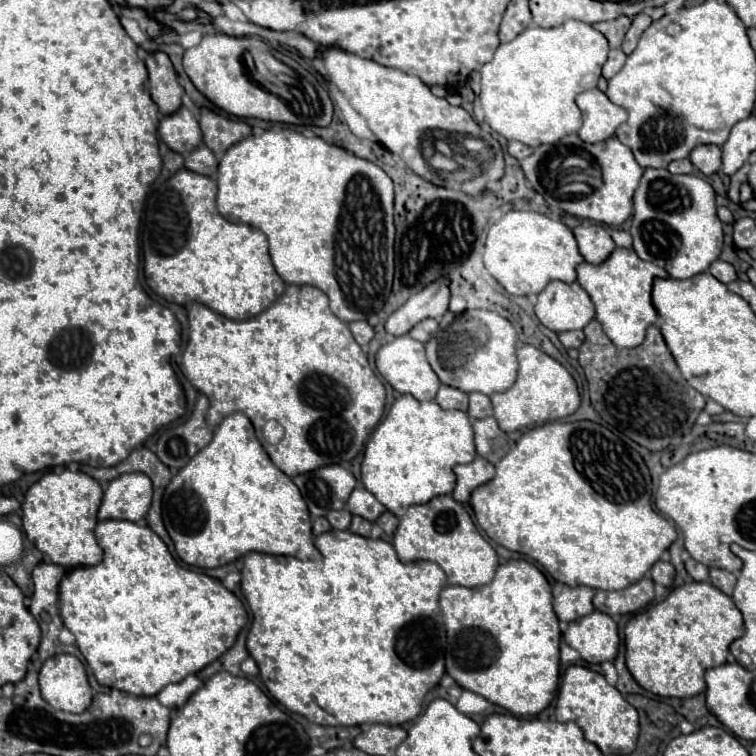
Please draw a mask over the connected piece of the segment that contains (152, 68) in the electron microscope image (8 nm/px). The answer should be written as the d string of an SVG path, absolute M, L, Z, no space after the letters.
M152 52L146 58L146 68L150 74L150 94L158 104L162 116L170 116L182 106L184 88L178 84L178 76L172 68L170 58L164 52Z

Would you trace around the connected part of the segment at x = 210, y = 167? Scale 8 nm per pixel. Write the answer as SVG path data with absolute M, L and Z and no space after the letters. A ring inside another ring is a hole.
M204 144L198 146L196 150L192 150L188 156L186 156L186 162L184 166L196 174L204 174L204 176L210 176L214 178L216 176L216 168L218 168L218 158L214 156L214 152L210 152Z

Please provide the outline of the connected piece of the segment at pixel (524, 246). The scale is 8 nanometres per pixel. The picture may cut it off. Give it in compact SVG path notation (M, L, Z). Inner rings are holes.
M510 210L488 230L484 266L510 294L540 294L544 286L552 280L574 282L576 266L582 262L584 256L578 252L578 244L572 230L560 220L552 220L544 214Z

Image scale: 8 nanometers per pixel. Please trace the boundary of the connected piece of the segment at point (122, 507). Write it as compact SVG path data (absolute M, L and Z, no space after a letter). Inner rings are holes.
M122 474L106 486L102 506L98 512L98 520L118 518L118 520L140 522L142 518L146 518L150 502L152 502L152 480L146 474Z

